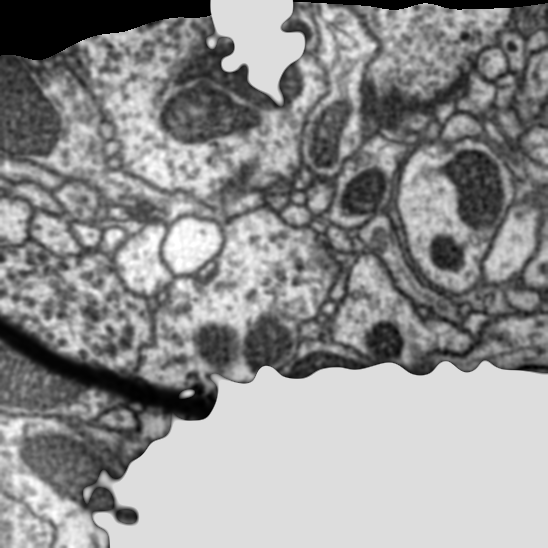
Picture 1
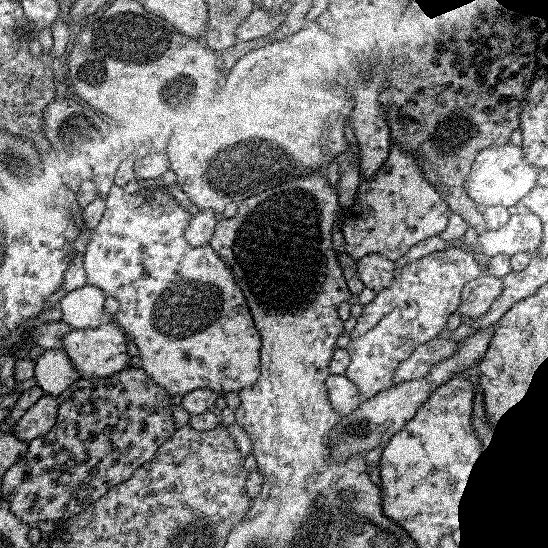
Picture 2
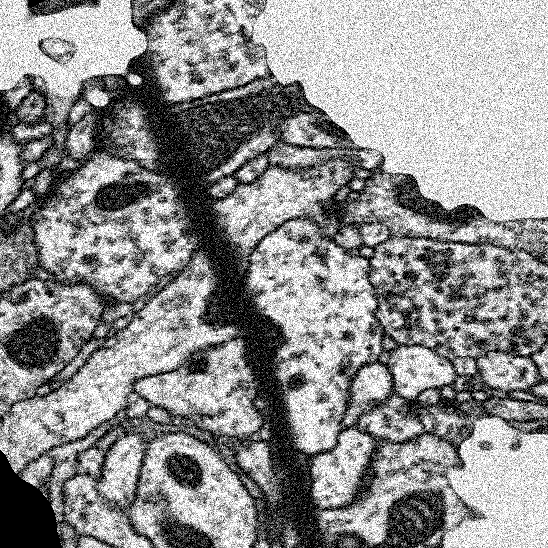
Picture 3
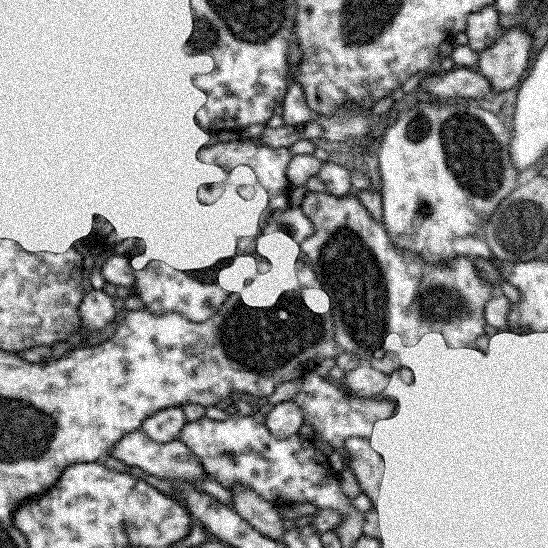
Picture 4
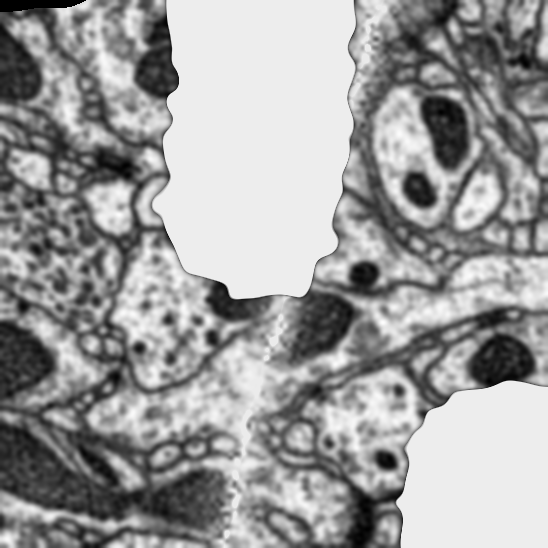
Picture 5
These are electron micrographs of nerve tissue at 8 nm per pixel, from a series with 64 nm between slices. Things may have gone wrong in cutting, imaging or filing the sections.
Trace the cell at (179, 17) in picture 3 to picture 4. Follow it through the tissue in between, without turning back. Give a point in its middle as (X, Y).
(93, 512)

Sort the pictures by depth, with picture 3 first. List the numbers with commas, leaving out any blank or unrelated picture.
3, 5, 1, 2, 4

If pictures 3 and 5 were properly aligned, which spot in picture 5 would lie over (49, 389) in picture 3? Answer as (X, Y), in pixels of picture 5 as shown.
(508, 311)

